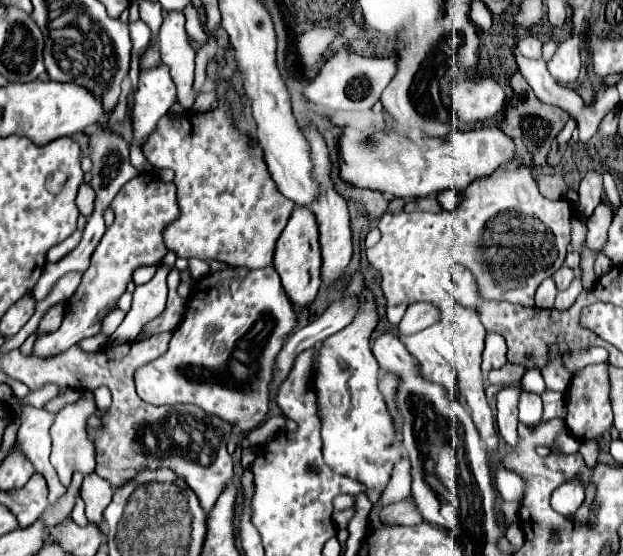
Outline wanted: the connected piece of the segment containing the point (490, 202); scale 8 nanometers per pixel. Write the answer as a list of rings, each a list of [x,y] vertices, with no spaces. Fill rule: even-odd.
[[[515,159],[497,169],[491,177],[473,181],[459,195],[462,201],[453,213],[387,211],[377,223],[381,239],[377,245],[367,249],[367,259],[381,273],[381,289],[387,305],[395,307],[427,301],[441,311],[441,325],[447,337],[439,343],[439,347],[431,343],[433,327],[409,337],[401,337],[401,341],[422,341],[426,356],[447,359],[453,363],[459,389],[467,407],[471,409],[471,417],[489,453],[493,453],[497,449],[497,433],[491,407],[485,399],[481,375],[485,327],[481,325],[475,309],[463,307],[449,295],[449,291],[445,291],[441,279],[445,271],[449,271],[455,263],[461,263],[473,273],[481,297],[493,301],[511,301],[521,307],[535,307],[535,291],[539,283],[551,277],[551,273],[555,273],[565,261],[565,251],[571,241],[571,217],[575,211],[565,199],[551,201],[543,197],[535,179],[531,177],[531,171],[519,167]]]

